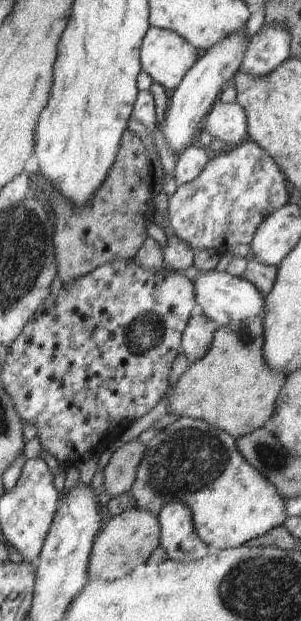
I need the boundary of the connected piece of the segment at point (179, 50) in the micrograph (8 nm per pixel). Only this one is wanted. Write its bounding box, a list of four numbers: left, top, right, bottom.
[139,27,201,92]

